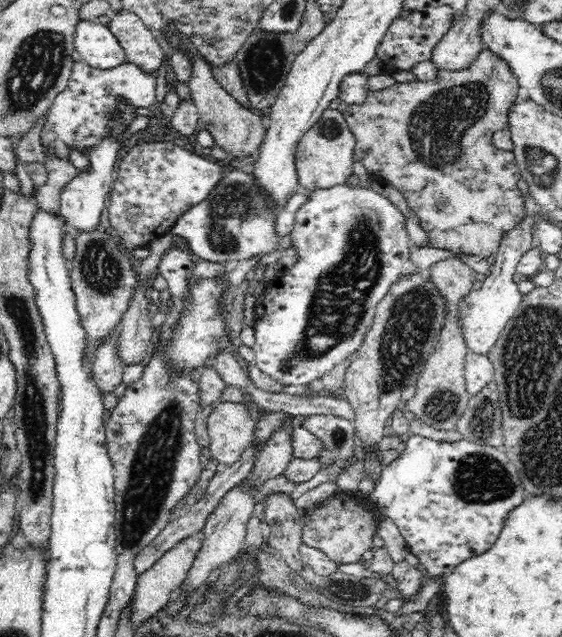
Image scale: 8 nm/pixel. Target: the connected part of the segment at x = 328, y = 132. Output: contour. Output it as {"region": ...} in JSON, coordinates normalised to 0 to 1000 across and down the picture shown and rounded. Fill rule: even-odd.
{"region":[[[580,171],[566,193],[544,206],[530,224],[525,256],[534,290],[553,301],[562,295],[585,295],[598,289],[612,289],[628,272],[632,224],[633,217],[623,206],[612,179],[600,171]]]}

